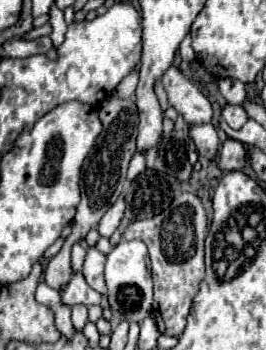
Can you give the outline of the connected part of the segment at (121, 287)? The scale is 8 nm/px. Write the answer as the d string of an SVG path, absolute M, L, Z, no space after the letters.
M125 241L111 249L105 265L105 283L111 311L121 313L121 319L129 323L141 323L151 315L153 309L153 279L147 245L143 241Z

